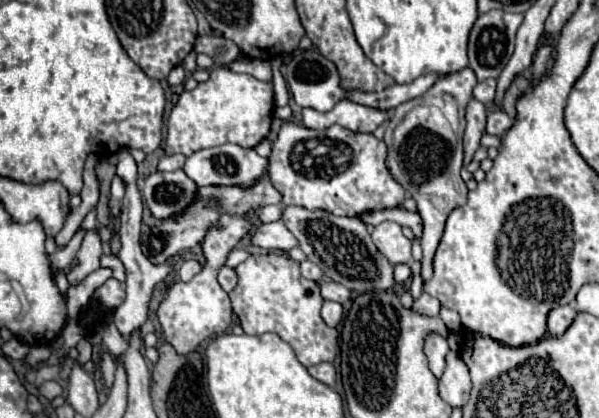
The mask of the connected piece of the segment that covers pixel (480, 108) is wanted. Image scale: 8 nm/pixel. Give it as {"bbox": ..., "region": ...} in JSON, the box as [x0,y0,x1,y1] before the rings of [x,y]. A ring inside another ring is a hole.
{"bbox":[464,99,486,165],"region":[[[472,99],[466,107],[466,131],[464,131],[464,165],[472,161],[474,151],[480,147],[480,137],[484,135],[486,127],[486,107]]]}

